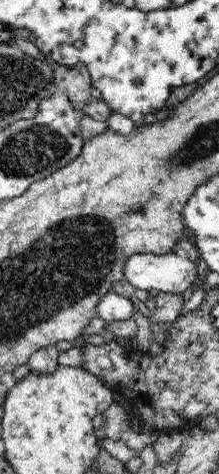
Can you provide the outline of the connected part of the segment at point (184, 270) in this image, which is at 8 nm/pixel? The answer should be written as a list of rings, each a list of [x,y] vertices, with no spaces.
[[[136,253],[124,269],[124,279],[135,289],[158,289],[166,293],[182,293],[196,281],[196,263],[170,253]]]

